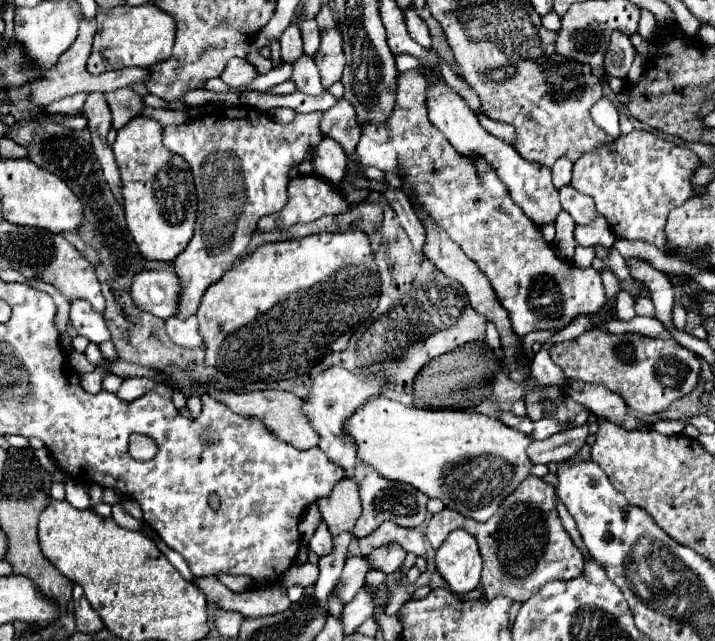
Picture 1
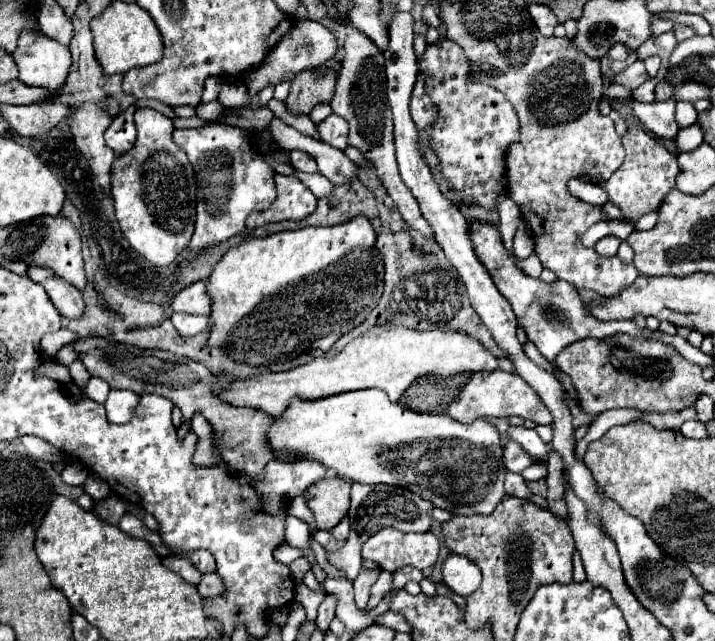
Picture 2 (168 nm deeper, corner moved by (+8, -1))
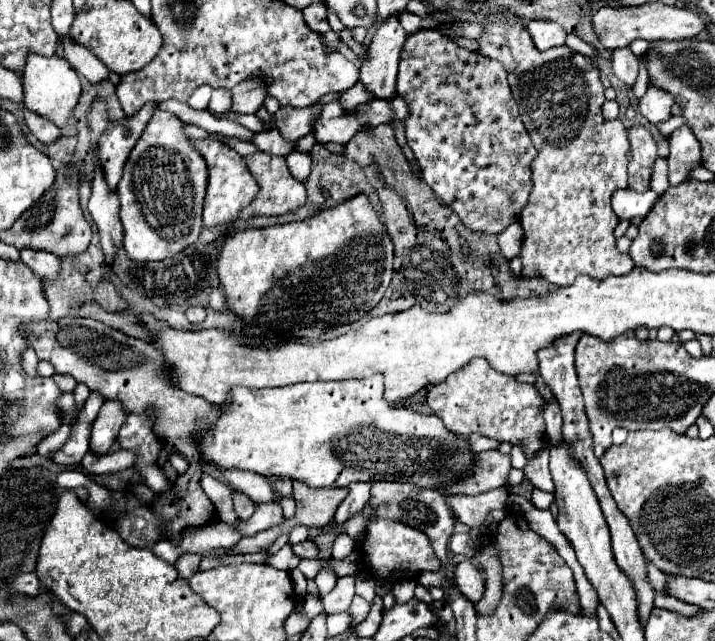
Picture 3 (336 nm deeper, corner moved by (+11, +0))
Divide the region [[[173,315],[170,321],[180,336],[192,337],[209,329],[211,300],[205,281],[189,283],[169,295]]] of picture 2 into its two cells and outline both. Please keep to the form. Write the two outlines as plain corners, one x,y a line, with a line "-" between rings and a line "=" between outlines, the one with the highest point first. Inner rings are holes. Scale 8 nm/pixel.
205,281
189,283
169,295
170,308
173,313
201,315
209,317
211,300
205,289
=
173,313
170,321
180,336
192,337
209,329
210,319
207,316

